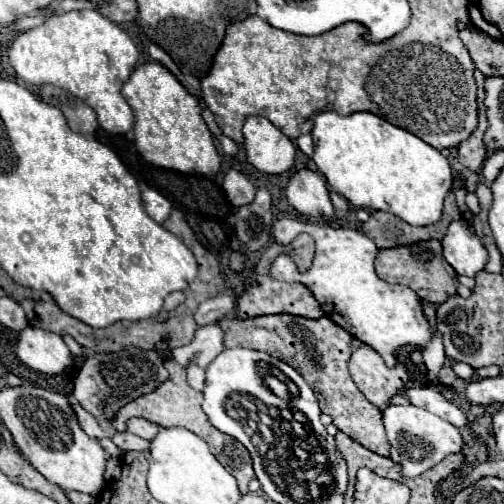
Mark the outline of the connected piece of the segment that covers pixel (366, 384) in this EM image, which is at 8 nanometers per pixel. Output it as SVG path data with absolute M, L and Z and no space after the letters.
M362 345L352 353L350 375L362 395L374 403L378 409L384 409L398 393L404 383L408 383L408 371L402 363L396 367L386 367L382 357L368 345Z

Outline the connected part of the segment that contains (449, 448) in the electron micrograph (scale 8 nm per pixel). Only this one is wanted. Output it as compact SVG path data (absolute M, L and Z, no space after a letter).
M388 405L382 411L382 423L384 423L390 445L400 451L400 457L402 457L400 463L402 463L404 477L418 477L420 473L432 469L436 463L440 463L446 455L458 453L464 447L462 435L452 423L448 423L448 421L440 419L438 415L432 415L426 409L416 407L416 405L406 405L406 407Z

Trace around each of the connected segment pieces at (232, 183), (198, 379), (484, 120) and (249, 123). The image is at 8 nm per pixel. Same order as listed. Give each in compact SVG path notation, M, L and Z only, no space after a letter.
M230 167L224 177L224 191L226 191L230 203L236 207L252 203L254 195L256 195L256 187L246 179L246 175L242 171L238 171L234 167Z
M188 365L186 371L188 371L188 383L190 383L190 387L196 389L196 391L202 391L204 389L204 369L200 369L196 365Z
M482 105L480 107L480 115L478 115L478 127L476 127L476 131L464 143L460 143L460 147L458 147L458 161L466 169L470 169L474 173L478 173L480 165L488 157L488 151L486 151L484 141L482 141L484 133L488 131L488 127L490 125L488 125L488 117L486 117L486 107Z
M248 117L244 123L248 161L262 173L280 175L294 167L296 145L266 117Z

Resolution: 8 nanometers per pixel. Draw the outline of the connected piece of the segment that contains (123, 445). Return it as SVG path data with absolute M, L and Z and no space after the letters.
M124 431L124 433L116 433L114 437L112 437L112 441L122 449L122 451L150 451L150 441L146 441L146 439L140 439L140 437L136 437L136 435L132 435L132 433L128 433L128 431Z

